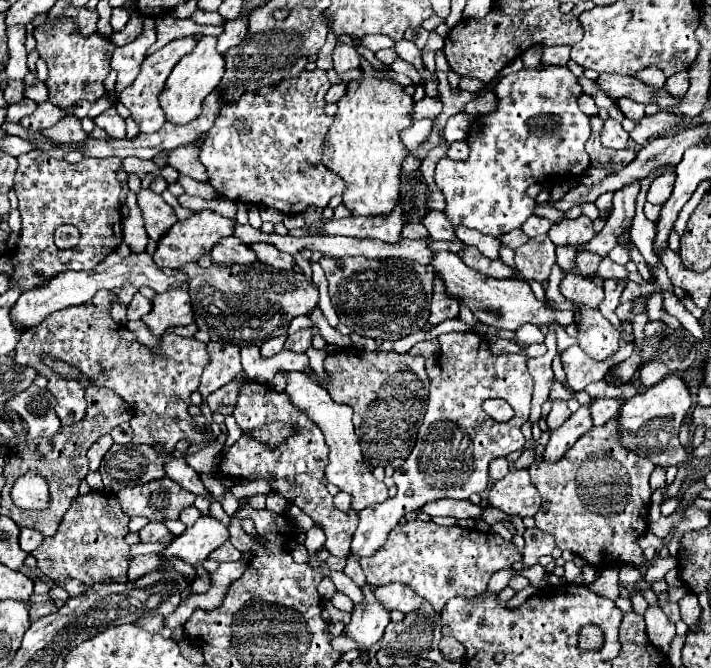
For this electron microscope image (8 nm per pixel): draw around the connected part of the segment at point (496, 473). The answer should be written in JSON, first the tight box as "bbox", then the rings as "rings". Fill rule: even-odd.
{"bbox":[488,458,510,480],"rings":[[[494,458],[494,460],[490,462],[490,466],[488,466],[488,470],[490,470],[490,478],[492,478],[492,480],[500,480],[500,478],[504,478],[506,472],[508,472],[508,468],[510,468],[510,464],[508,464],[506,458]]]}

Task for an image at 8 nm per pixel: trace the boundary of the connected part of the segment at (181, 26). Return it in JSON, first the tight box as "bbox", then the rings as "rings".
{"bbox":[148,14,206,54],"rings":[[[162,14],[156,18],[156,42],[148,48],[148,54],[154,54],[156,50],[160,50],[164,44],[176,40],[176,38],[198,38],[206,34],[206,26],[200,26],[196,22],[188,20],[176,20],[170,14]]]}

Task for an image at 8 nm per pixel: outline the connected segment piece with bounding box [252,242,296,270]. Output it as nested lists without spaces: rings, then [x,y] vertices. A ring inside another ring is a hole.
[[[252,244],[252,248],[256,250],[256,256],[260,262],[272,266],[272,268],[278,268],[278,270],[292,270],[296,266],[296,260],[294,256],[286,254],[286,252],[280,252],[278,248],[270,246],[270,244]]]

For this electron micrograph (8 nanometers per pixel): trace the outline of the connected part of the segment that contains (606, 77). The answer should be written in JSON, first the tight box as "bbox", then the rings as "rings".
{"bbox":[596,74,678,108],"rings":[[[600,74],[596,84],[600,86],[602,92],[606,92],[614,102],[620,98],[632,98],[636,102],[656,102],[660,108],[670,108],[676,106],[678,100],[672,98],[666,90],[654,90],[634,76],[620,76],[620,74]]]}

